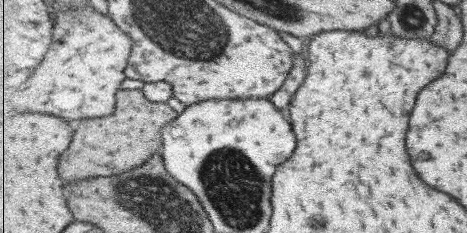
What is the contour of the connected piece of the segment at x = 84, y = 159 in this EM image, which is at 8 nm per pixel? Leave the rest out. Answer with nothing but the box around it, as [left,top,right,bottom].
[61,89,179,182]

